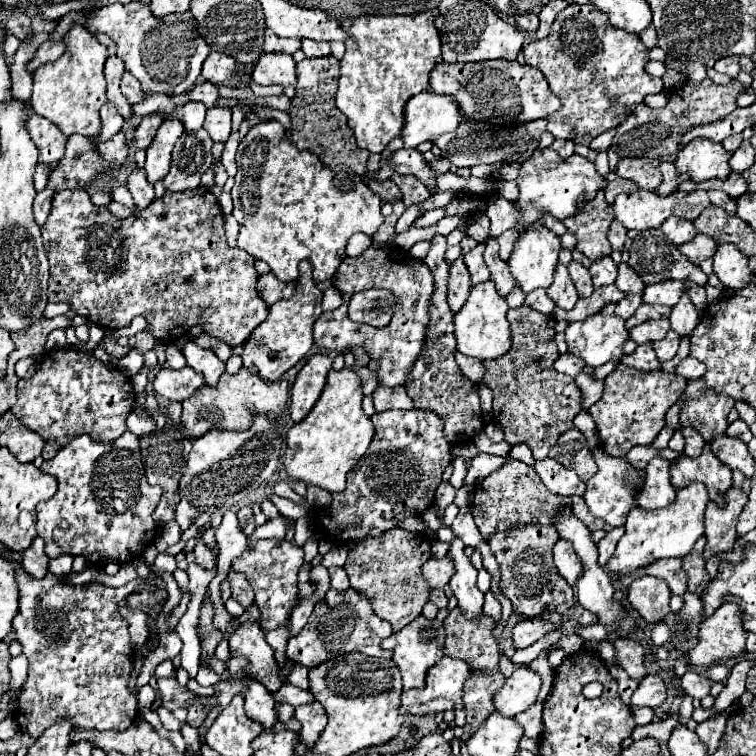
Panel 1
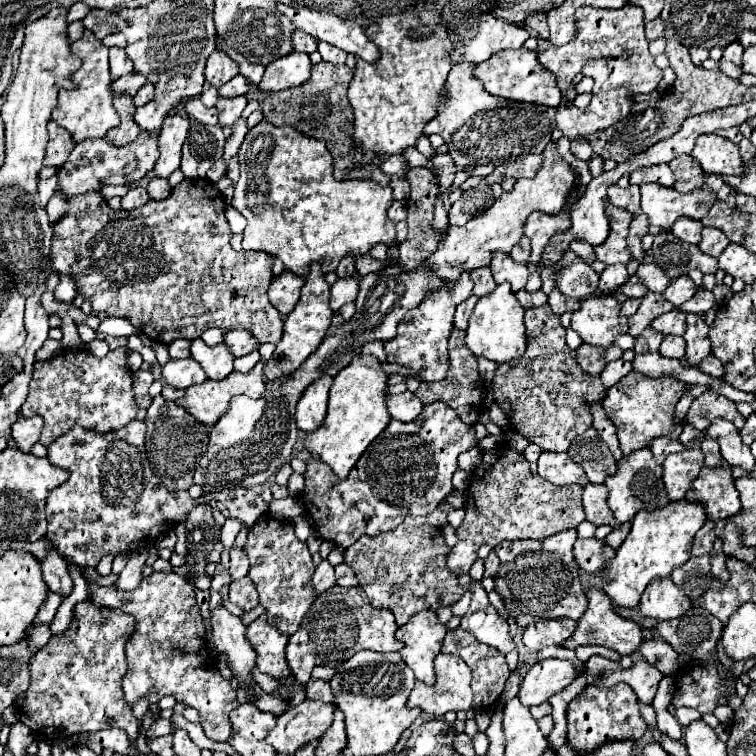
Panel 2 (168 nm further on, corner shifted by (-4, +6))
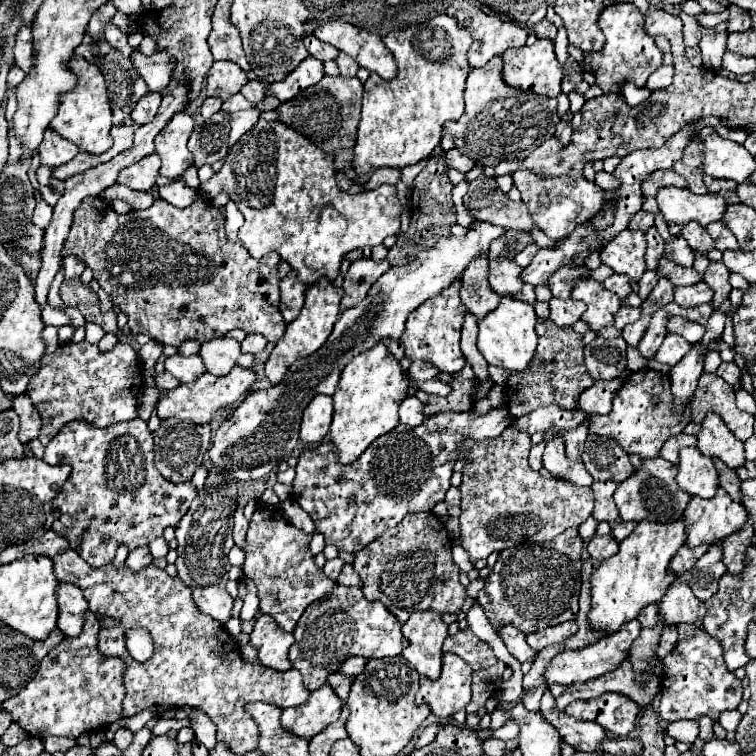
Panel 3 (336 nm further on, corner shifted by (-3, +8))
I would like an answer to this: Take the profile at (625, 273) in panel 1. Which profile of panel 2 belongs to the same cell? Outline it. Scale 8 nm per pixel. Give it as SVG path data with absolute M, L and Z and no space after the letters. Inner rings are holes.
M641 264L637 270L637 276L643 280L643 286L651 292L663 292L671 278L665 276L665 272L653 264Z

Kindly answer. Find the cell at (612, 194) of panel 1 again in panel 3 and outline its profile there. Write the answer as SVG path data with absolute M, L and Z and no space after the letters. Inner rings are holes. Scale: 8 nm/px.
M640 210L634 218L632 218L632 222L630 222L630 230L642 230L642 232L646 232L646 230L650 230L654 226L654 216L650 214L650 212L644 212L644 210Z

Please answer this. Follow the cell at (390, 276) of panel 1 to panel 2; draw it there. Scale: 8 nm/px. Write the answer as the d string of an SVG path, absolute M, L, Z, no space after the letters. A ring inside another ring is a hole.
M461 272L459 280L455 284L443 284L443 288L437 288L435 294L427 294L423 298L423 304L419 308L413 308L405 314L405 318L399 322L397 336L393 340L383 342L387 352L387 362L395 362L401 366L407 366L413 370L421 382L435 382L443 380L447 374L447 338L453 330L453 312L459 302L463 302L473 290L469 272Z

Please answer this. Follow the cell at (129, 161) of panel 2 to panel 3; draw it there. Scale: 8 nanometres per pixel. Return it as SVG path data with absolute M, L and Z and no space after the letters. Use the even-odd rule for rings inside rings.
M150 154L146 158L142 158L140 162L136 162L130 168L124 168L118 176L118 184L124 184L132 190L140 190L140 192L150 192L156 186L156 178L160 172L160 158L156 154Z

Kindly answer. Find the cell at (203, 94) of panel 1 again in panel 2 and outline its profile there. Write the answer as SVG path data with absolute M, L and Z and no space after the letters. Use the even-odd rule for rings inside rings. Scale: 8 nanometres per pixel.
M237 74L235 78L231 78L227 84L223 84L223 86L219 88L219 96L221 96L221 98L239 96L239 94L247 94L247 90L249 90L247 80L245 80L241 74Z

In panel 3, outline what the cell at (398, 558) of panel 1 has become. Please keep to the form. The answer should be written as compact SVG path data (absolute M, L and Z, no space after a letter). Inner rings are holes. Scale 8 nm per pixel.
M414 512L414 514L406 514L406 518L398 526L386 530L380 538L358 550L354 554L356 556L354 570L360 574L364 582L364 596L368 600L380 600L402 624L410 618L412 612L434 610L440 614L444 612L456 614L460 612L460 606L466 600L466 592L464 586L458 582L460 570L454 564L450 550L452 550L452 540L442 520L434 516L434 512Z

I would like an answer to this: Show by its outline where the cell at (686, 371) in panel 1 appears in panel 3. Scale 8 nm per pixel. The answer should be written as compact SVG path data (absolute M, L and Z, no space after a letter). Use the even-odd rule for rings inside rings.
M722 362L720 364L720 368L716 370L716 374L720 376L720 378L724 378L728 384L736 384L736 382L740 382L740 378L742 378L742 372L740 372L740 368L734 364L734 362Z

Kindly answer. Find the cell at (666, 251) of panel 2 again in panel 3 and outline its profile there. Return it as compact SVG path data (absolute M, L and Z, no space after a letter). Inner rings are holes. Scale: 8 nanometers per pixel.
M710 262L708 270L706 270L706 274L704 274L704 282L706 282L706 284L714 290L714 294L718 296L718 304L714 304L714 306L718 306L718 308L728 300L730 290L732 290L728 278L730 278L730 270L726 270L726 266L724 266L722 262Z

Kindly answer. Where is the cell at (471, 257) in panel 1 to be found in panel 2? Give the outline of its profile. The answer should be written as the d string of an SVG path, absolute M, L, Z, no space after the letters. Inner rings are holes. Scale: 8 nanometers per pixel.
M483 266L483 268L473 268L471 270L471 278L475 282L475 288L473 288L473 294L475 296L485 296L489 294L497 284L491 276L491 268L489 266Z

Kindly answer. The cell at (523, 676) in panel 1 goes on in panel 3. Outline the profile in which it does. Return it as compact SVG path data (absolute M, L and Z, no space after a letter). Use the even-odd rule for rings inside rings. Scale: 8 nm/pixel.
M630 620L630 622L626 622L626 626L622 626L618 632L614 632L614 634L608 634L606 638L602 638L602 640L598 640L596 644L590 644L590 646L586 646L586 648L582 648L582 650L576 650L576 652L560 652L554 660L552 660L552 664L550 664L550 668L546 668L546 682L548 682L548 686L550 684L564 684L564 686L570 686L570 684L574 684L574 682L586 682L586 680L592 680L592 678L598 678L598 676L602 676L602 674L606 674L606 672L610 672L610 670L614 670L614 666L620 666L626 658L628 658L628 652L630 652L630 646L632 646L632 642L638 638L638 634L640 634L640 622L638 620Z

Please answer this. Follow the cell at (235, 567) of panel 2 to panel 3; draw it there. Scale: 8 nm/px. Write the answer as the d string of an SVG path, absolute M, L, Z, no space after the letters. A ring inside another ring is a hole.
M238 508L236 514L234 514L234 542L236 546L244 546L244 536L246 536L246 530L248 530L248 520L244 516L244 508Z

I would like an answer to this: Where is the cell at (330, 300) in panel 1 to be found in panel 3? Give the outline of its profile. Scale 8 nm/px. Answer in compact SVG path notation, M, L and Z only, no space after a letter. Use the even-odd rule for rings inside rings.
M360 258L360 260L352 262L352 266L350 266L350 270L348 270L346 278L344 278L344 284L342 284L342 286L344 286L344 292L346 292L344 298L342 298L342 302L340 302L342 310L356 306L356 304L360 302L360 298L368 294L370 286L372 286L388 268L390 268L390 264L388 264L386 260L380 262L380 264L376 264L376 262L370 260L370 258Z

